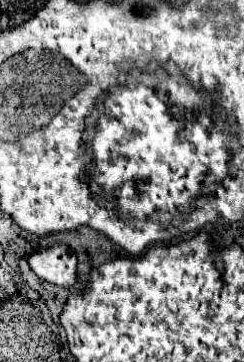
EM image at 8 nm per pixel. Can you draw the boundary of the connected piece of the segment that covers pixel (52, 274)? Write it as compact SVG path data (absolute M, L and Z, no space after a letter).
M65 243L35 249L29 255L29 265L33 273L47 283L69 287L77 281L77 257Z

